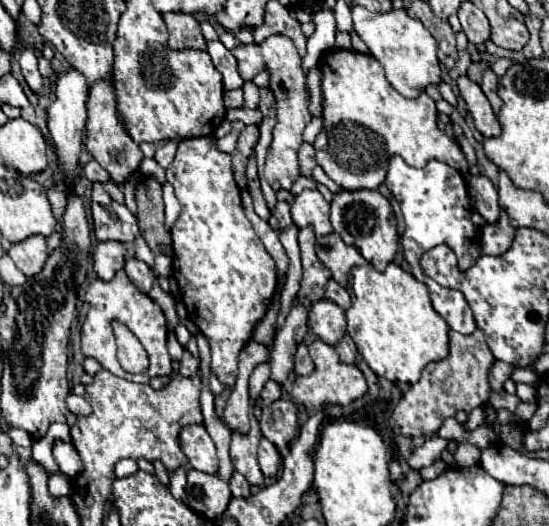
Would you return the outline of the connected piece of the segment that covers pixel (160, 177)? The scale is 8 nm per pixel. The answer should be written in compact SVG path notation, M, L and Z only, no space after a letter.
M144 158L138 171L144 176L150 176L157 179L162 185L166 181L165 170L153 158Z

